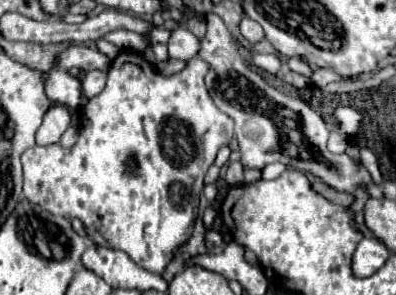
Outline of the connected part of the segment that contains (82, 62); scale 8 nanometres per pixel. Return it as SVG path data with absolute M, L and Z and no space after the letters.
M69 47L61 57L59 57L59 67L69 71L71 67L77 67L81 71L107 71L109 69L109 59L101 51L89 49L89 47Z

